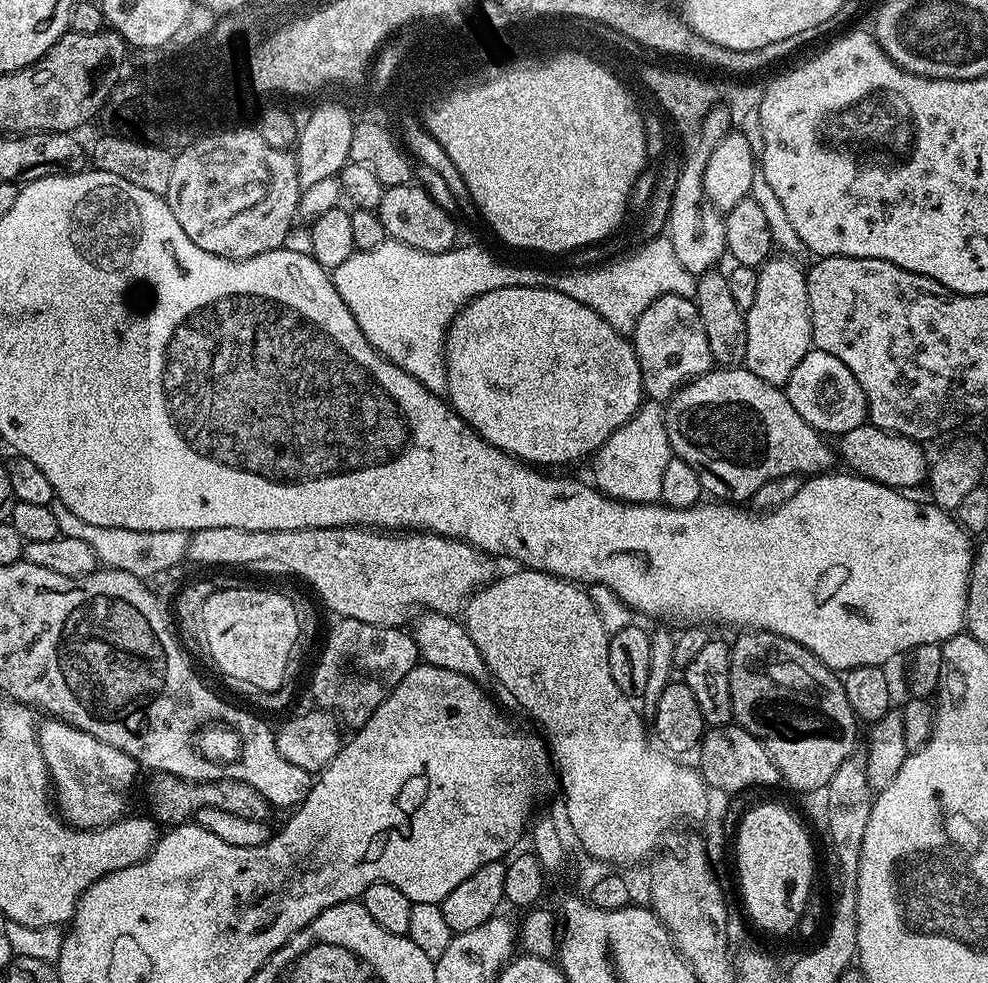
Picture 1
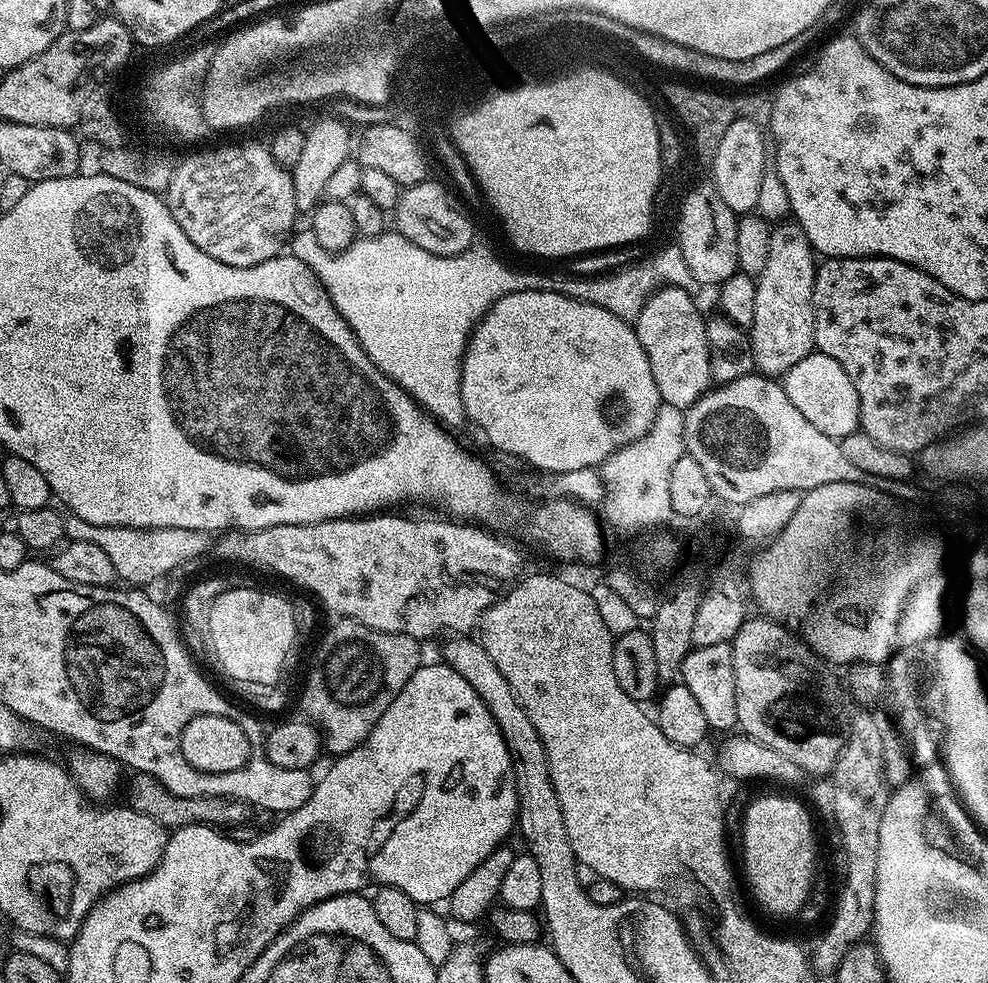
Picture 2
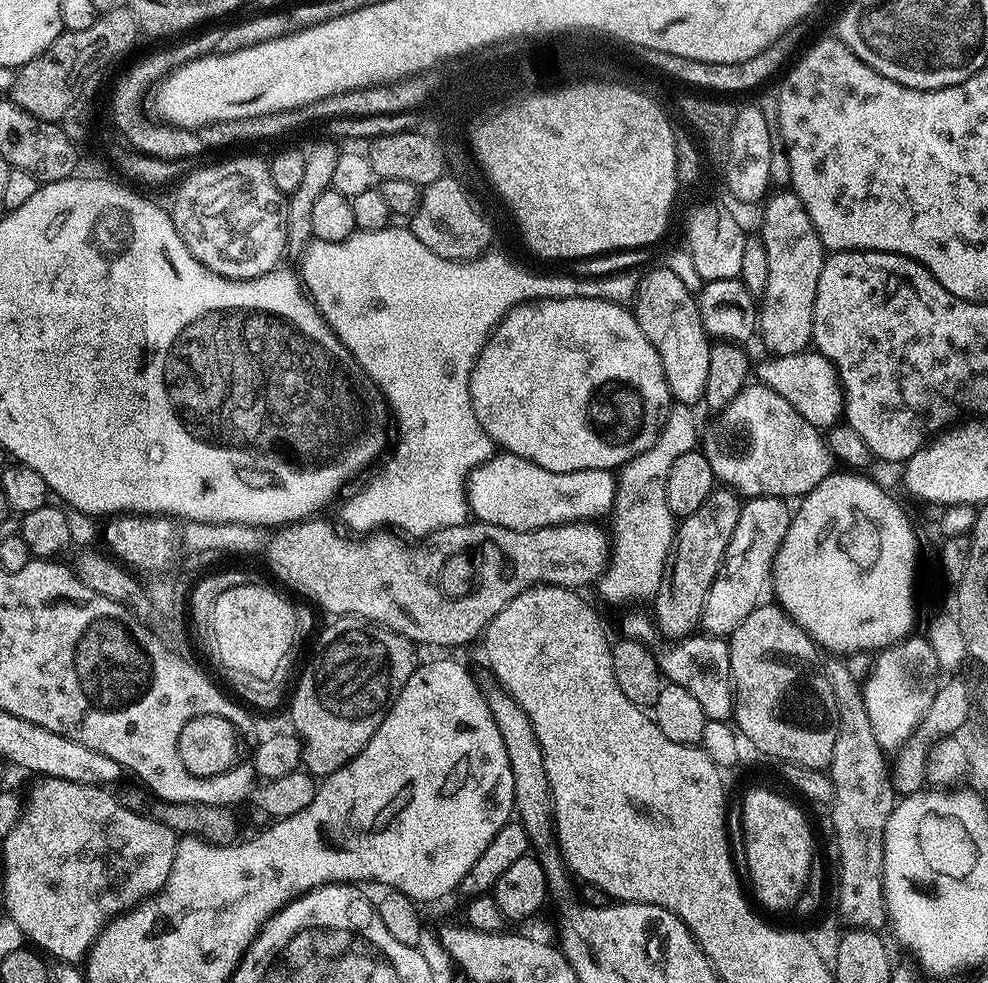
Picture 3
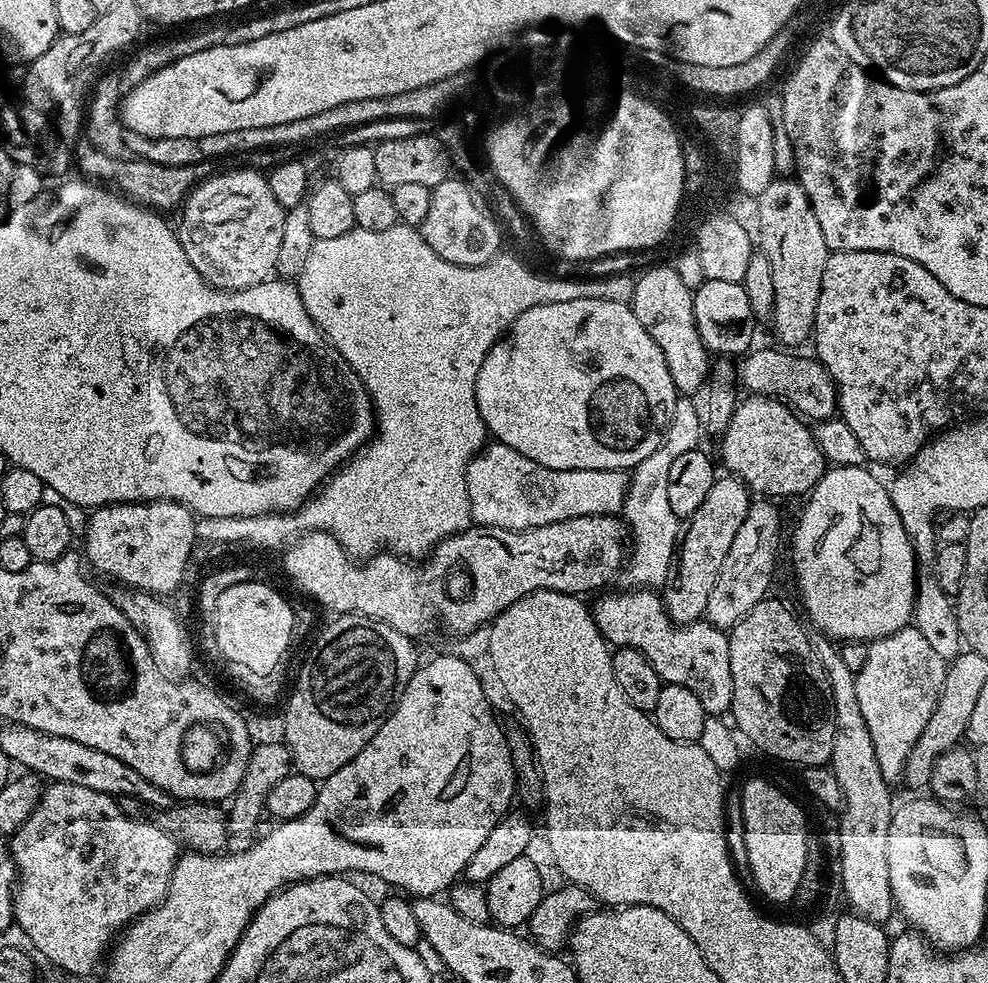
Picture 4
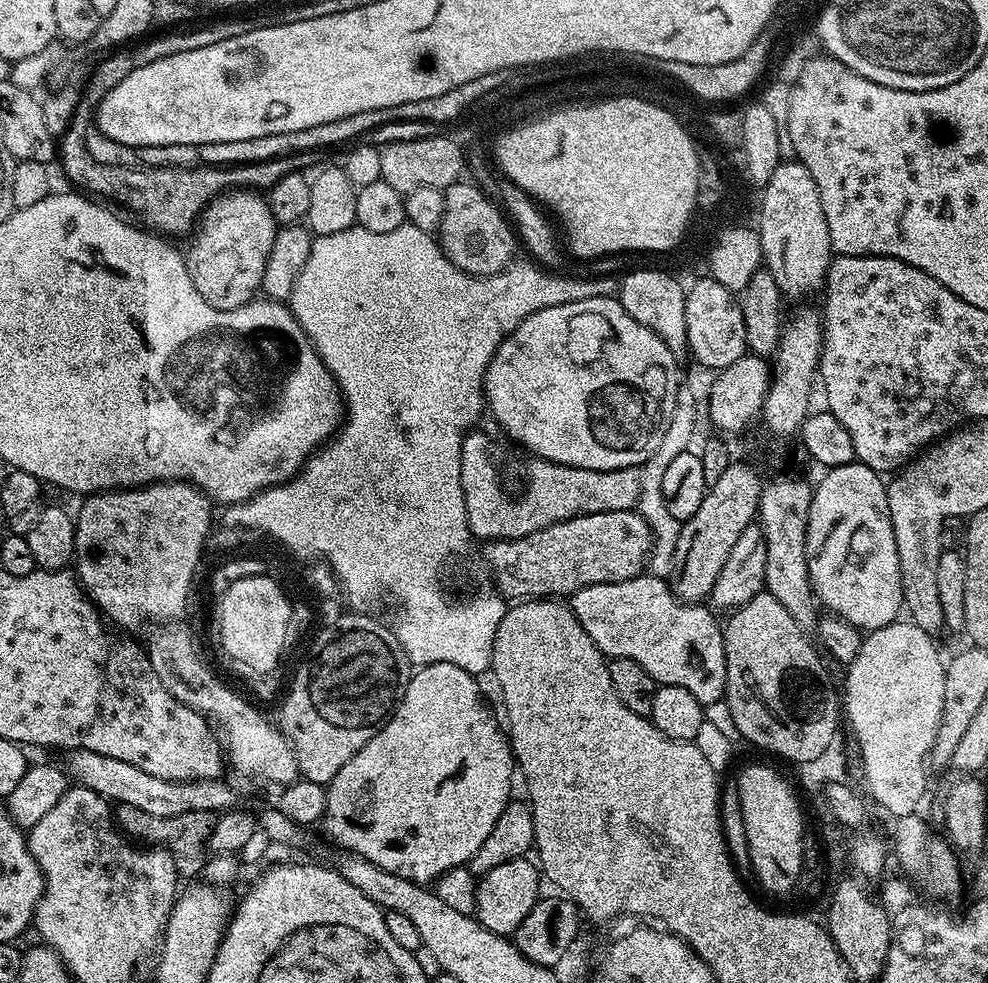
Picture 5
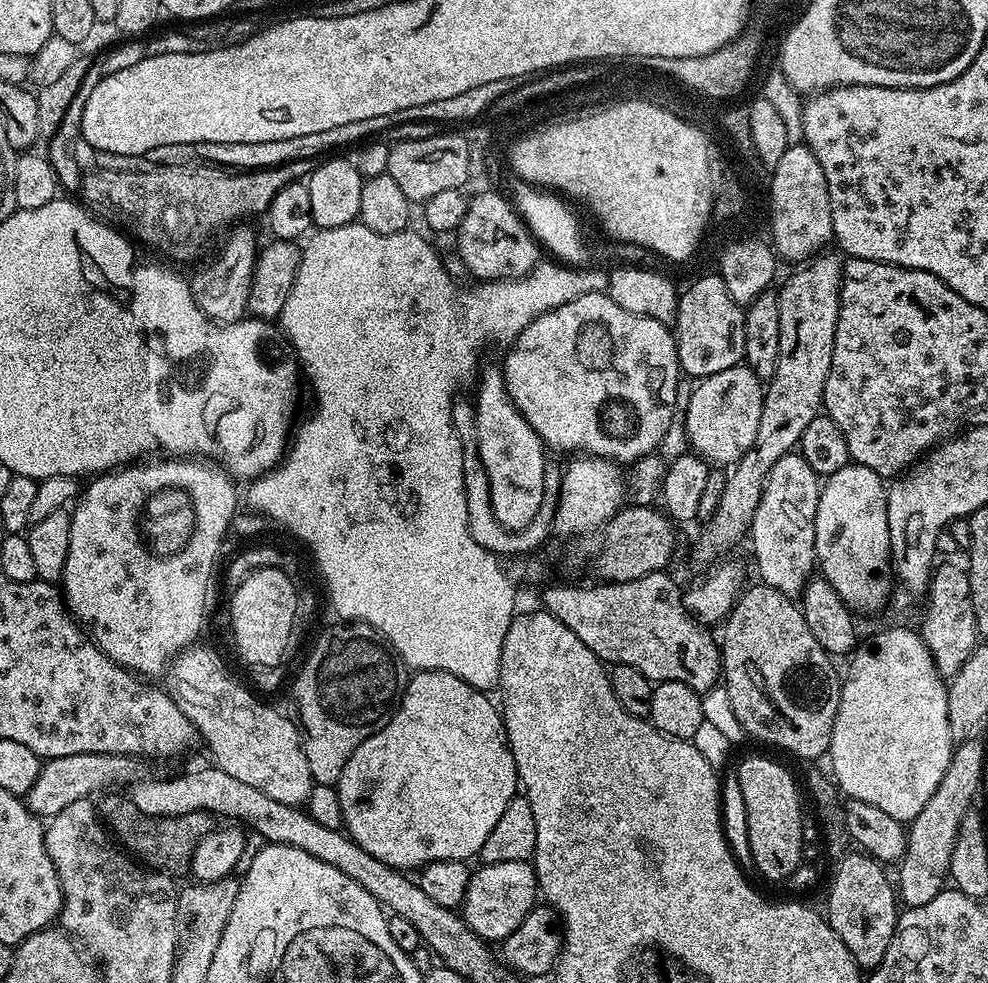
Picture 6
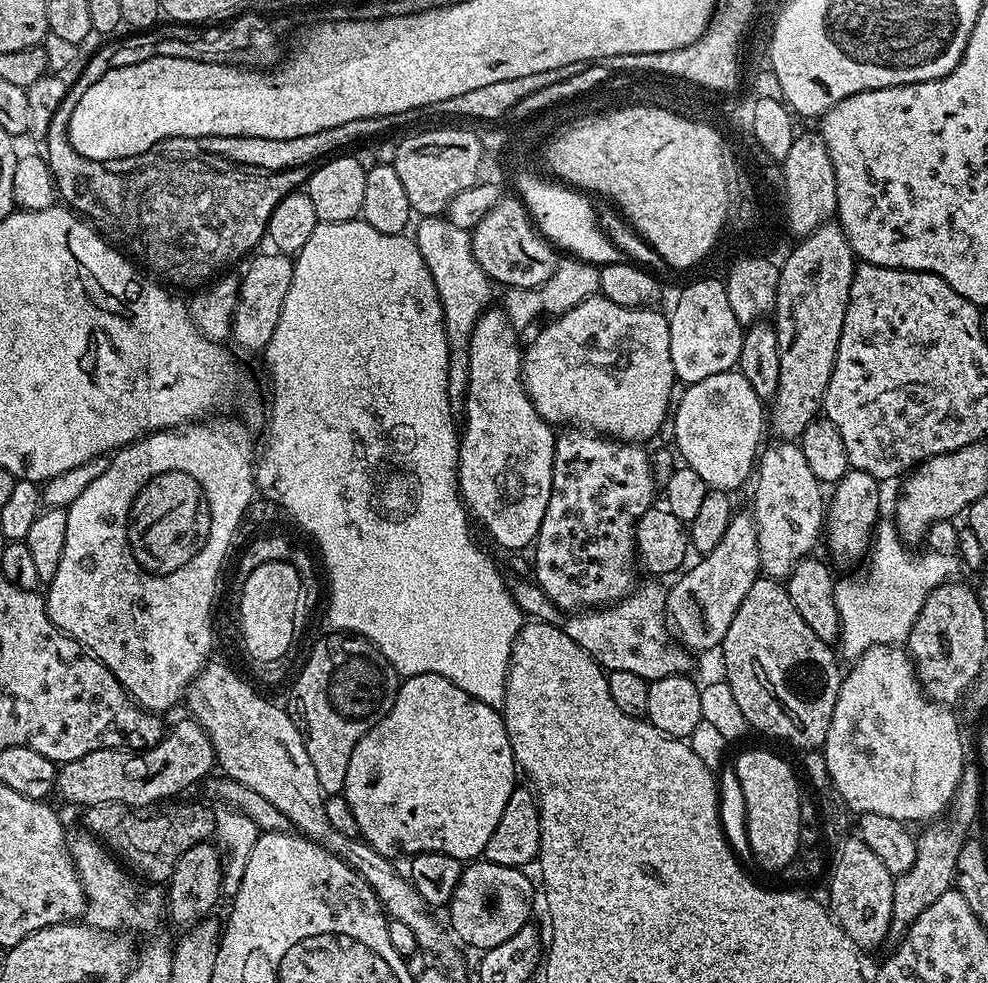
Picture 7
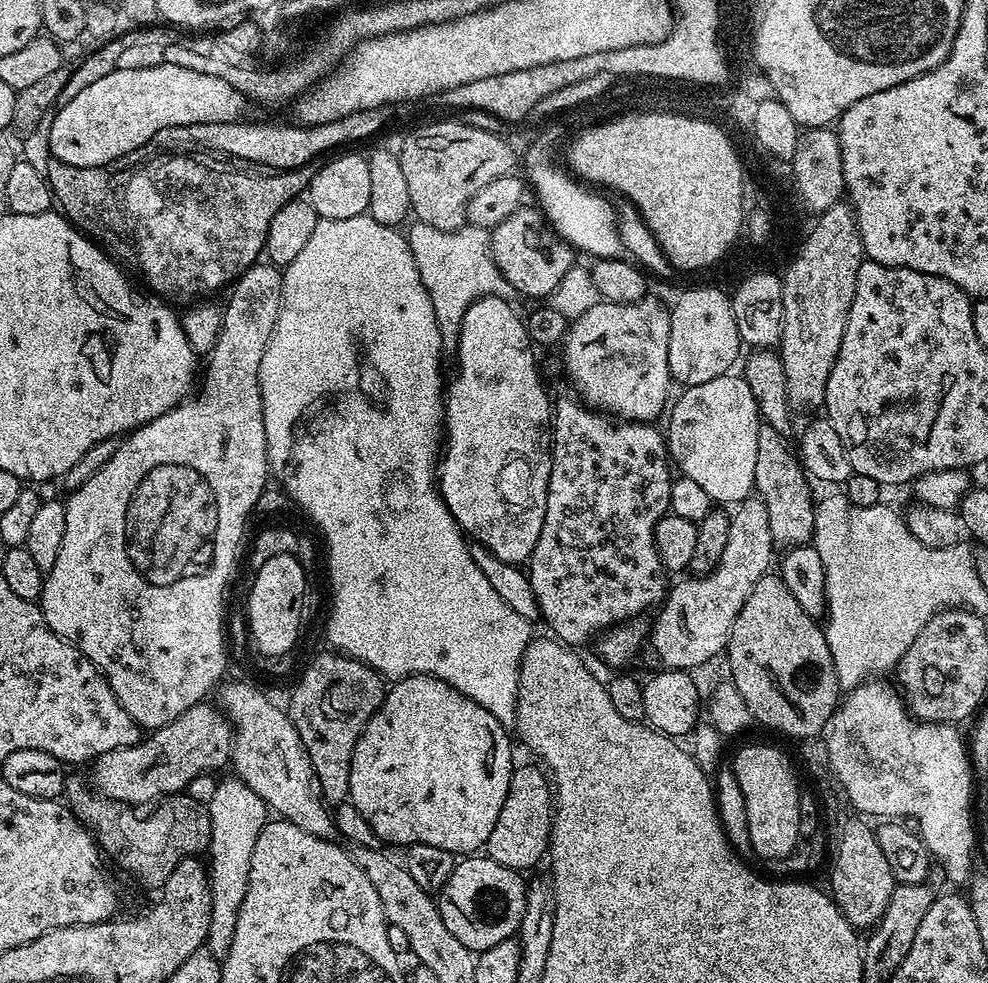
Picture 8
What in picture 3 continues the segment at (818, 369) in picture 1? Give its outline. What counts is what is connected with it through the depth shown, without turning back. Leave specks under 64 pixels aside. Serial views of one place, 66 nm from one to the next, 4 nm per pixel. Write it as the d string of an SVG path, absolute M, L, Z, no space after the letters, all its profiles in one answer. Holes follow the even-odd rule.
M805 350L798 354L772 356L760 364L759 383L770 390L782 394L786 402L796 406L798 414L810 422L810 426L827 430L841 423L844 414L844 388L840 385L840 375L836 367L820 352Z

